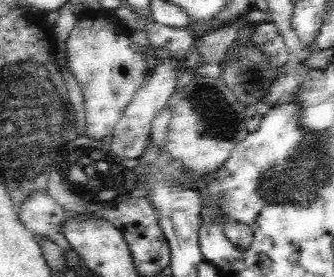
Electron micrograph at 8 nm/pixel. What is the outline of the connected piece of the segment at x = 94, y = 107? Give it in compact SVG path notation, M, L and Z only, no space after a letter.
M77 17L66 40L66 65L74 74L83 92L86 131L84 136L101 141L114 131L123 110L147 80L147 63L143 62L143 48L135 46L129 34L121 32L117 24L105 18Z

